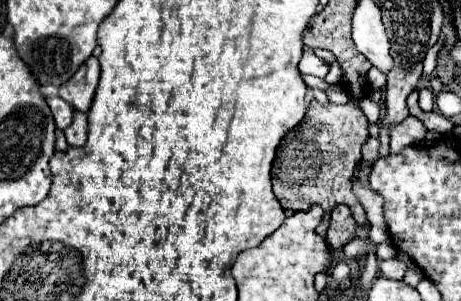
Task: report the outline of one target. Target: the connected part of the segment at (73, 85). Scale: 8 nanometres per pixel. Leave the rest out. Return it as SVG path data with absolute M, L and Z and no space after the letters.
M92 55L72 77L60 87L60 97L78 111L88 111L100 77L100 63Z

